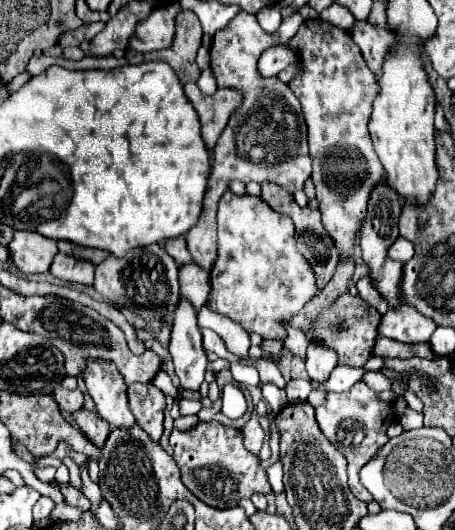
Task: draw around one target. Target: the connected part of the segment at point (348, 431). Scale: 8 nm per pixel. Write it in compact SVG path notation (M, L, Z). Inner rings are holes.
M357 382L351 390L347 392L329 392L325 404L321 404L319 408L315 408L315 416L317 416L317 424L321 428L321 432L327 436L327 440L347 458L347 474L349 474L349 488L351 492L363 500L363 502L371 502L373 496L363 488L363 484L359 482L359 470L361 466L365 466L375 452L389 440L387 438L387 426L393 422L393 412L391 412L391 404L377 400L377 394L367 388L363 382Z

